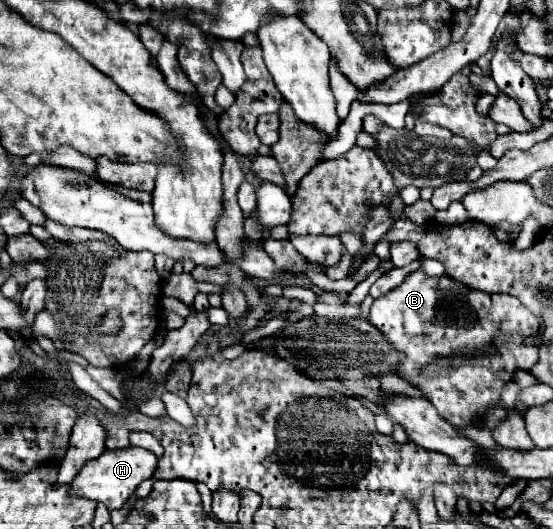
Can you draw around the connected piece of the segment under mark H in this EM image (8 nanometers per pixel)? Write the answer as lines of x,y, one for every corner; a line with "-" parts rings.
125,446
125,448
117,448
117,450
105,450
105,454
101,454
101,458
87,462
79,470
79,474
77,474
77,478
73,478
69,490
71,490
71,496
105,502
109,510
117,510
129,500
129,496
137,490
137,486
143,480
153,478
155,468
157,468
157,456
145,448

